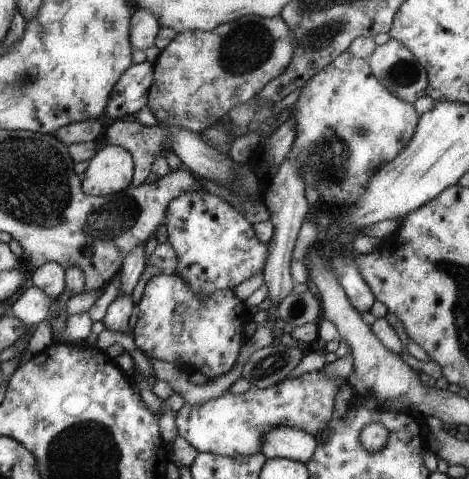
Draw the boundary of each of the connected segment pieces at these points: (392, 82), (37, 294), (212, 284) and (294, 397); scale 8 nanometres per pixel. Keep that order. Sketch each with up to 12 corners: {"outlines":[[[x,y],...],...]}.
{"outlines":[[[402,41],[376,46],[367,60],[399,100],[426,95],[426,70]],[[30,286],[12,306],[32,328],[48,318],[54,301]],[[203,188],[168,204],[176,274],[200,300],[264,272],[269,244]],[[308,372],[176,413],[197,453],[261,452],[272,428],[326,434],[346,380]]]}

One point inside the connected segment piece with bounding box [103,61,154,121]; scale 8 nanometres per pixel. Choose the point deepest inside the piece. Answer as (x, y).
(130, 95)

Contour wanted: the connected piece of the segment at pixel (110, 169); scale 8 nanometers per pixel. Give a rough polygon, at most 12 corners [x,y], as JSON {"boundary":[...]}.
{"boundary":[[105,144],[84,172],[84,193],[106,197],[134,181],[135,158]]}

